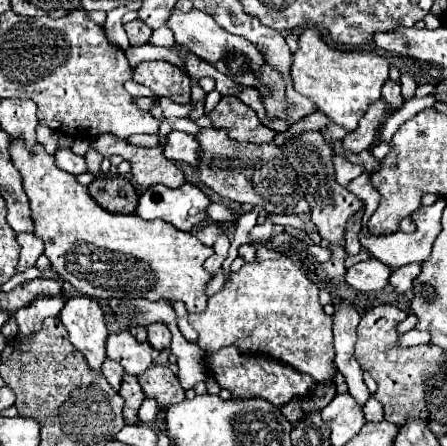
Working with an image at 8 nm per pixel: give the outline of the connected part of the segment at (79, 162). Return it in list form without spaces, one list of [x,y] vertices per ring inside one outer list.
[[[57,148],[55,150],[55,160],[57,160],[57,166],[61,170],[75,176],[87,171],[84,157],[75,154],[71,148]]]

